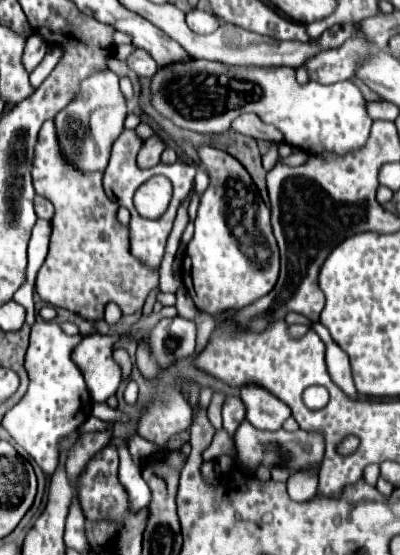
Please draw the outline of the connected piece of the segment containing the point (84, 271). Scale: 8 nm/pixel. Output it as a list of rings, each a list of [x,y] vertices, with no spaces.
[[[44,122],[32,168],[34,190],[54,206],[48,256],[38,270],[36,290],[46,304],[66,308],[84,320],[102,320],[108,302],[120,306],[122,314],[142,310],[148,292],[158,286],[158,272],[146,268],[130,254],[128,228],[116,220],[118,204],[102,190],[102,174],[82,174],[72,168],[58,146],[54,122]]]

